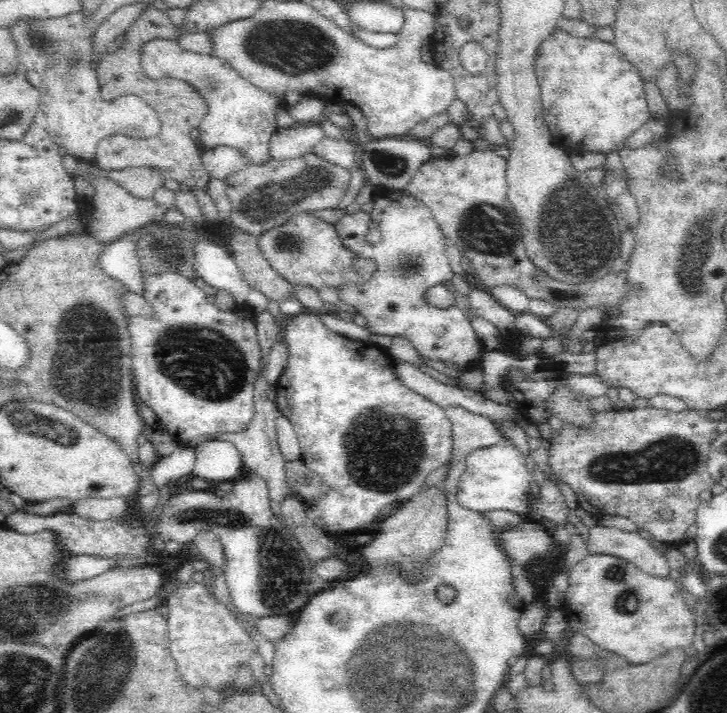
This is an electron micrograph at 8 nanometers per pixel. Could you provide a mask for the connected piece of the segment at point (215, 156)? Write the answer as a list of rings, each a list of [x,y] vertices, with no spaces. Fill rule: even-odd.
[[[228,146],[204,150],[202,152],[202,164],[204,164],[208,176],[214,178],[214,180],[220,180],[220,182],[224,182],[230,176],[252,166],[250,160],[246,160],[242,154],[238,154],[236,150],[228,148]]]

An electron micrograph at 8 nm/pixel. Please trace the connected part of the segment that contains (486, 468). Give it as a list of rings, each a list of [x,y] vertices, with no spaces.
[[[500,440],[498,444],[488,448],[478,448],[468,456],[456,496],[458,502],[470,512],[482,514],[482,512],[510,510],[524,516],[530,510],[530,500],[528,500],[530,482],[534,482],[534,478],[526,468],[526,456],[510,440]]]

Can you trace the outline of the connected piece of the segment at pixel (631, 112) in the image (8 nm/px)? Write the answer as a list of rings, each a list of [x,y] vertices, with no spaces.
[[[564,30],[552,32],[538,48],[536,74],[540,82],[540,98],[544,108],[544,120],[552,132],[556,148],[572,154],[618,154],[630,134],[640,130],[650,120],[650,110],[644,96],[644,82],[640,70],[632,66],[624,54],[610,42],[576,38]]]

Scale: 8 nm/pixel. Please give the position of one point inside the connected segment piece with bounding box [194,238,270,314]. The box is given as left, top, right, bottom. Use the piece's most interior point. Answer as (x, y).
(212, 262)

